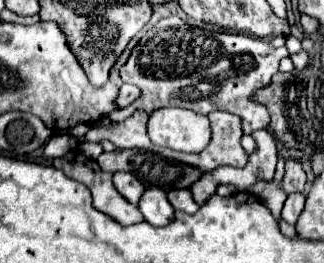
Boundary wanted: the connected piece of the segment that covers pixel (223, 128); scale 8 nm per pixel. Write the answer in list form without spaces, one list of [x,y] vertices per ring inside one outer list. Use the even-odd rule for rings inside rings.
[[[215,110],[207,114],[211,122],[211,142],[201,152],[201,168],[203,172],[211,172],[219,166],[235,166],[243,168],[247,164],[247,154],[241,146],[241,120],[235,114]]]

